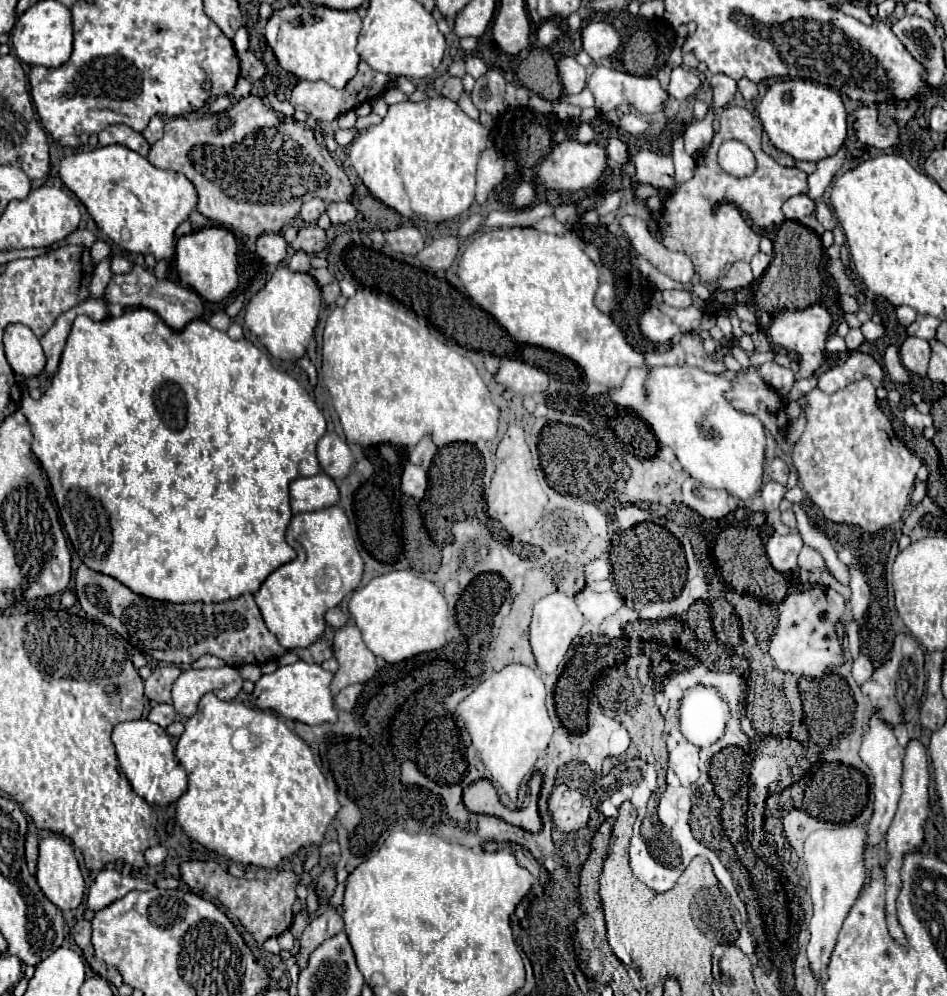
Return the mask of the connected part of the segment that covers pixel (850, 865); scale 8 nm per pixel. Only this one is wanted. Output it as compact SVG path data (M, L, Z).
M834 826L828 830L816 830L806 838L804 862L810 876L810 896L814 904L814 916L810 920L810 944L808 944L808 960L812 972L822 972L830 962L830 954L836 946L840 926L844 924L848 910L854 906L856 898L862 892L862 886L866 882L864 844L866 844L866 826L856 826L856 828Z

